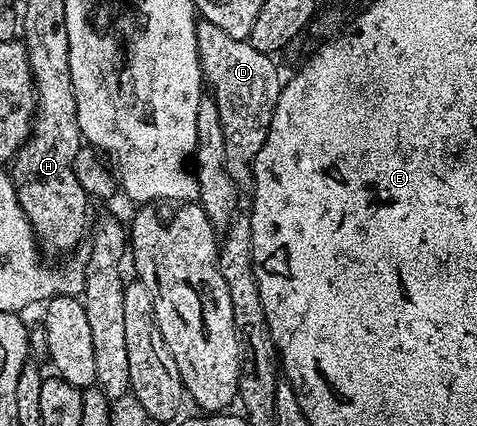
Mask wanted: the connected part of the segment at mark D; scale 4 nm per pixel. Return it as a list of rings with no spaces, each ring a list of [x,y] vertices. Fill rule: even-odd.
[[[197,21],[198,70],[208,81],[210,96],[218,104],[218,116],[222,116],[222,137],[226,139],[226,172],[241,191],[252,190],[252,169],[258,156],[258,148],[266,144],[270,132],[270,120],[274,120],[274,108],[282,85],[282,77],[276,71],[273,55],[258,52],[247,40],[234,40],[226,36],[218,24]]]

